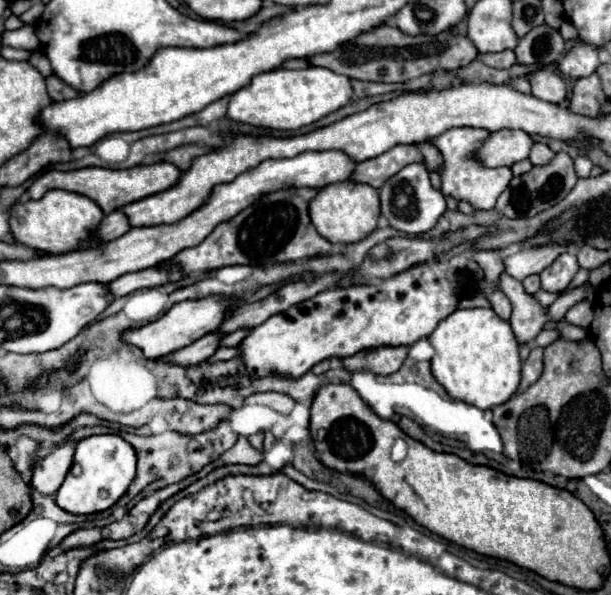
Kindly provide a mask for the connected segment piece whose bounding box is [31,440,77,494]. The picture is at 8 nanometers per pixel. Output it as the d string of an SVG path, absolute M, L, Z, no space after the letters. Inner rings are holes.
M65 440L51 454L41 458L41 462L33 468L31 486L37 488L41 494L55 494L73 464L75 444L77 442L73 440Z

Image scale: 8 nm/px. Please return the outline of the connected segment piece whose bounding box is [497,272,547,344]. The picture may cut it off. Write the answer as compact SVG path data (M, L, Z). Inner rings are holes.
M503 272L499 276L497 288L511 300L513 314L509 318L509 324L519 340L519 344L533 342L535 336L543 330L547 322L547 312L541 308L535 296L529 296L519 280Z

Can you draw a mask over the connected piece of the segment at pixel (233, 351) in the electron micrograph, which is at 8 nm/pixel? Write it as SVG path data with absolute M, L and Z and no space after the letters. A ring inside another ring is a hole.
M223 346L223 348L219 348L209 360L211 360L211 362L217 362L217 360L231 360L231 358L235 358L239 352L241 352L241 346L235 346L235 348Z

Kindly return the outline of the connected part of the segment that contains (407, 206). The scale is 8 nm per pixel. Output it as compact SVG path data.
M407 164L401 172L397 172L397 176L391 176L379 188L379 198L381 198L381 214L389 220L389 224L413 236L431 230L447 210L445 196L431 186L429 172L425 170L423 164Z

